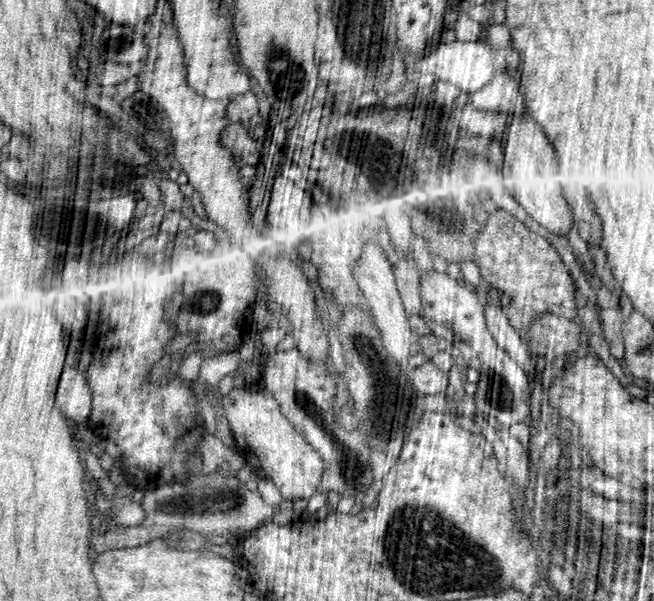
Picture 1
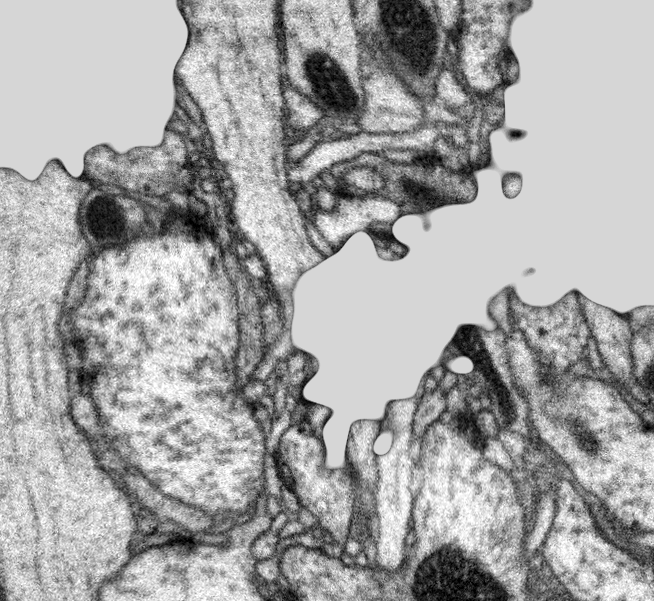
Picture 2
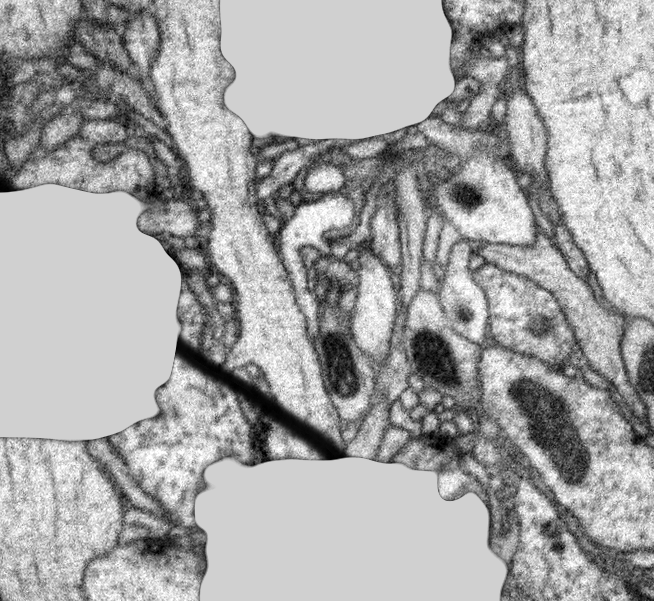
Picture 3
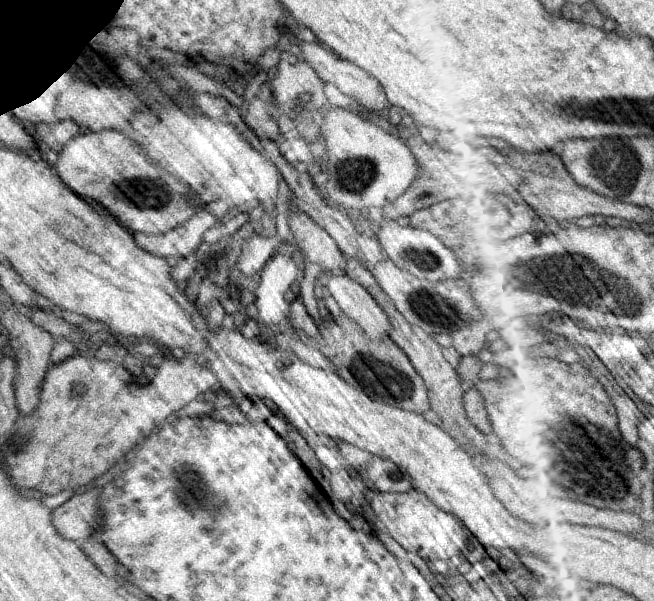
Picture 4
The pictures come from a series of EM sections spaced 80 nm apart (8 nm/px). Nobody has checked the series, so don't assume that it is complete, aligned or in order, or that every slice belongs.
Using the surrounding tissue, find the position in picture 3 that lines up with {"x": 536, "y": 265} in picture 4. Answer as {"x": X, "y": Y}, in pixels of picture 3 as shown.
{"x": 533, "y": 387}

